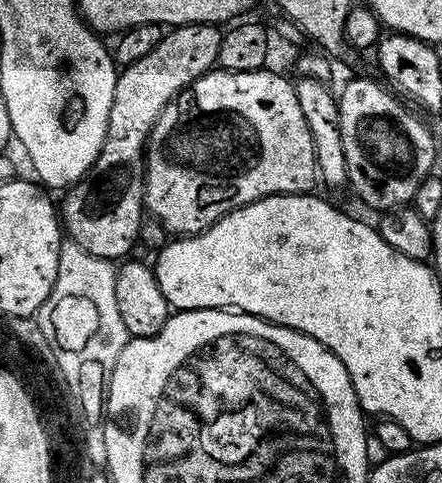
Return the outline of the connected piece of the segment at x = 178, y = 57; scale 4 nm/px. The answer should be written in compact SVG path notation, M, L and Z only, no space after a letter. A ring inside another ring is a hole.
M215 24L176 26L164 33L149 56L141 56L137 64L118 71L101 152L91 171L62 195L62 229L85 252L112 260L123 260L130 255L127 253L134 248L145 219L143 171L147 137L167 105L218 63L222 39L223 30Z

